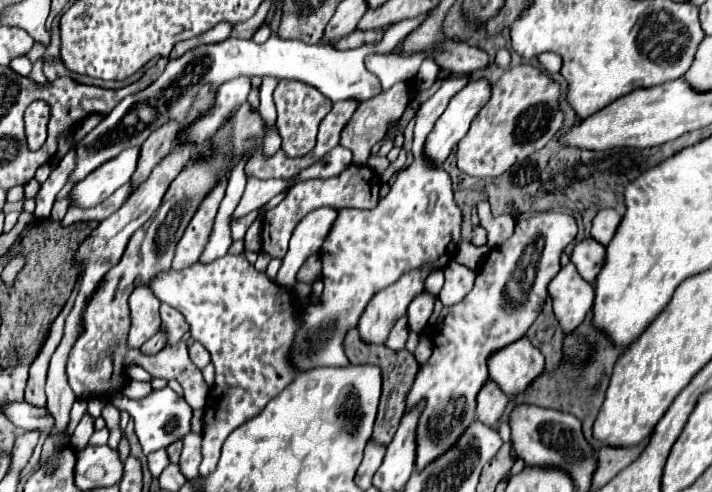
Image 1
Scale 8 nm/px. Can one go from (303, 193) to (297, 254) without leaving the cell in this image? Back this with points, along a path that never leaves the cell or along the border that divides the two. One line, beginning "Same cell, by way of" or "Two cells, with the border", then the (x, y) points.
Two cells, with the border (282, 259), (287, 254), (294, 228), (308, 212), (323, 208), (324, 206), (339, 209)

